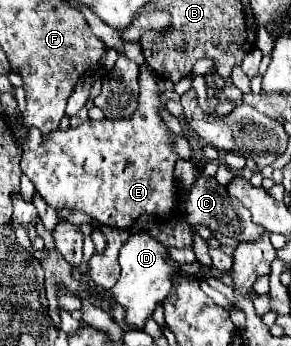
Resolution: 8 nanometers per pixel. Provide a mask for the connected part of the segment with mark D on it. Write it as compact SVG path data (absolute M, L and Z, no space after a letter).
M138 230L130 234L126 244L120 248L120 266L122 274L110 290L110 298L124 306L126 310L126 322L134 328L144 328L144 320L152 316L154 306L162 302L170 288L172 288L172 276L176 274L176 268L168 262L168 246L164 246L158 238L150 236L148 230Z

